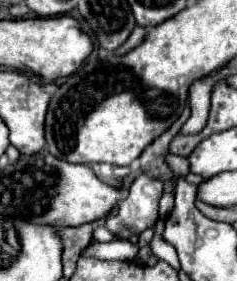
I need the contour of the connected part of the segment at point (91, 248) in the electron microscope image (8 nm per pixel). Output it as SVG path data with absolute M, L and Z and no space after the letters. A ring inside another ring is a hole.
M115 240L111 242L93 241L83 250L85 256L95 256L102 260L131 261L139 252L137 243L127 240Z

